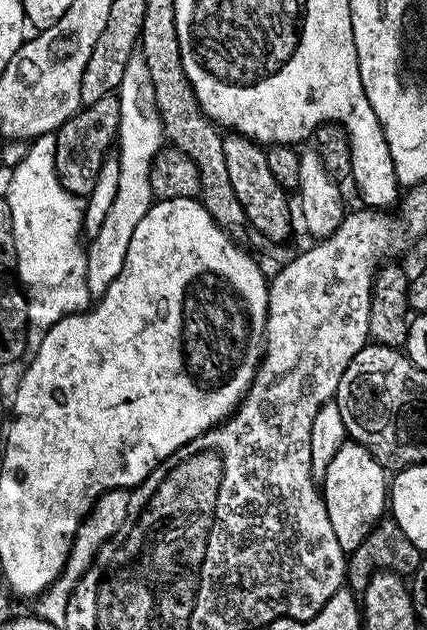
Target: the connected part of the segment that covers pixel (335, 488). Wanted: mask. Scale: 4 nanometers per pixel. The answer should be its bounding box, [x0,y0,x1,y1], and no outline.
[322,440,390,552]

